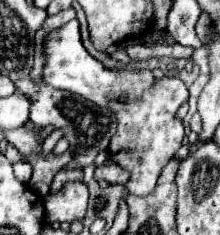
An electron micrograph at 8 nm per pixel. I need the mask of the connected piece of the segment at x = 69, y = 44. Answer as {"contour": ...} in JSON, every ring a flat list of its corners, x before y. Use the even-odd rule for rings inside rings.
{"contour":[[77,20,67,22,65,26,61,26,59,30,47,36,45,56,47,56,47,64,43,70,45,84,69,92,79,92,79,96,83,96,85,100,95,102,99,106,109,106,117,114,119,128,107,148,109,158,117,162,121,168,131,172,131,178,125,184,129,194,135,196,151,194,153,188,157,186,157,178,163,166,181,148,181,140,185,136,183,122,175,120,175,112,189,98,185,84,179,78,169,78,169,76,153,84,153,74,147,70,143,72,105,70,101,62,91,58,89,52,83,48],[119,94,127,94,129,102,121,104,117,100,109,100,109,96,119,96]]}

